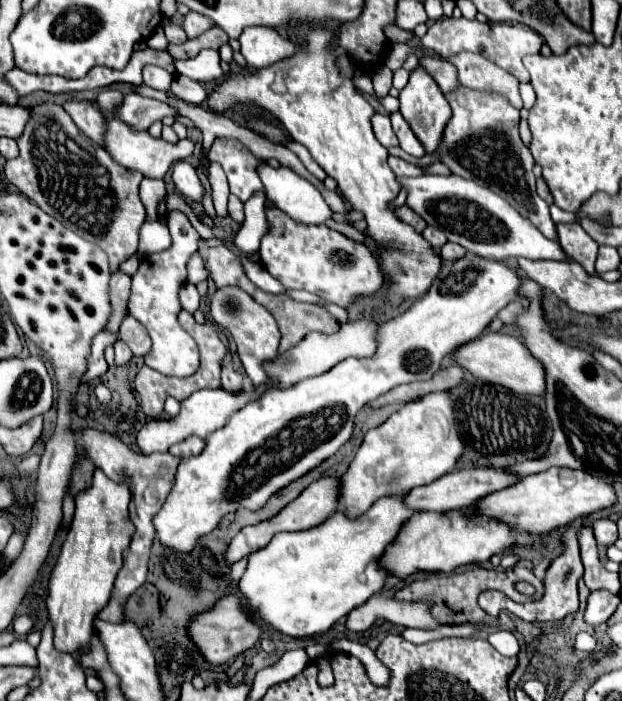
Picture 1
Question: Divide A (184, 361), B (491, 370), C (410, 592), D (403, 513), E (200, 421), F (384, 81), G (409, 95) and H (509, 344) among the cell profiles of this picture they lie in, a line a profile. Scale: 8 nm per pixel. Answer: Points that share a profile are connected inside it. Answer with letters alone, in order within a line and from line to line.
A
B H
C
D
E
F
G

